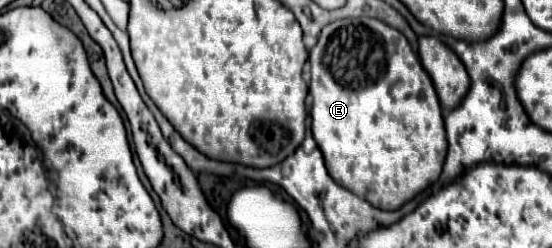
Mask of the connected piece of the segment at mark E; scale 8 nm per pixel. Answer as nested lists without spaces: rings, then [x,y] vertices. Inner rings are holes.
[[[345,18],[345,20],[337,20],[333,24],[327,24],[321,30],[319,42],[309,52],[309,62],[311,62],[311,86],[309,86],[309,92],[311,92],[313,98],[311,131],[319,150],[323,152],[323,158],[325,158],[325,164],[327,164],[327,170],[329,170],[331,178],[339,186],[343,186],[349,192],[353,192],[353,194],[361,196],[363,200],[371,202],[371,206],[375,206],[375,208],[399,210],[405,202],[413,200],[427,186],[431,186],[433,182],[439,180],[439,174],[443,170],[443,162],[445,162],[445,156],[447,156],[447,142],[443,140],[445,138],[445,128],[443,128],[441,104],[439,104],[439,98],[437,98],[437,92],[433,88],[433,82],[431,82],[429,74],[423,70],[419,58],[415,56],[415,52],[411,50],[407,38],[399,30],[387,26],[385,22],[379,22],[375,18]]]

